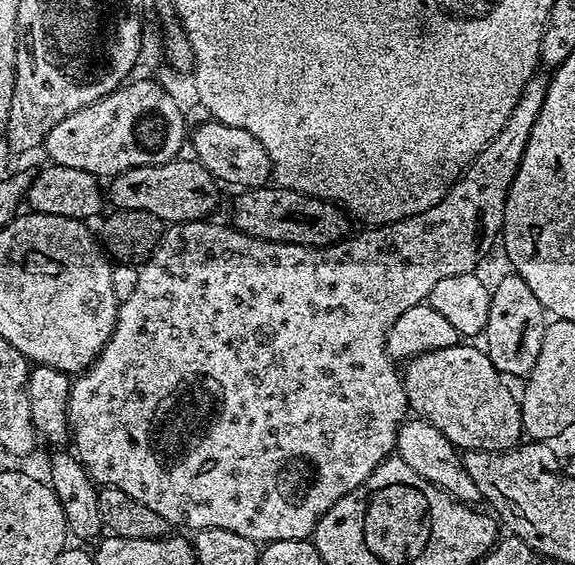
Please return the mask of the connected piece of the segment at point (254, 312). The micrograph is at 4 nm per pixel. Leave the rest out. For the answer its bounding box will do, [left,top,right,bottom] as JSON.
[66,80,547,544]

